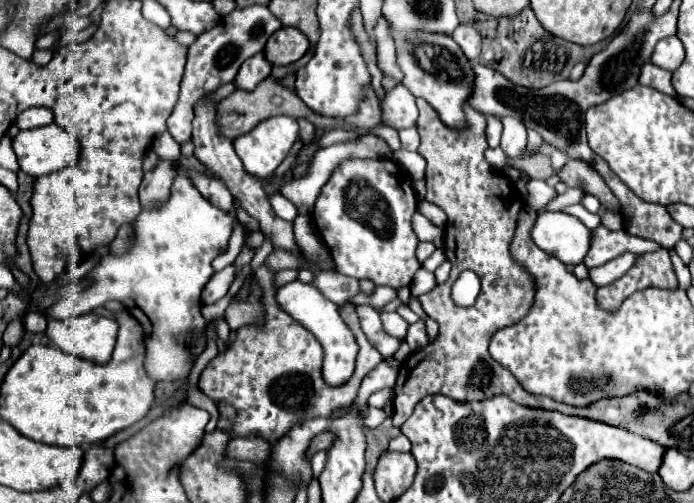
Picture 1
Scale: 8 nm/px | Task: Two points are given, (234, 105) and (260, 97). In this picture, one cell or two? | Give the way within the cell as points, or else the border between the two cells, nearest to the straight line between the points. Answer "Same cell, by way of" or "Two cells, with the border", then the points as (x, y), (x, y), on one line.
Same cell, by way of (247, 100)

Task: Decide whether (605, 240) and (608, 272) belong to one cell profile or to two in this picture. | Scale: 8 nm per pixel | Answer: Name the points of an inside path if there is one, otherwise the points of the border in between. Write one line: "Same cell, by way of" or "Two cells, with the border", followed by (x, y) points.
Two cells, with the border (589, 270), (599, 267), (610, 261), (610, 259), (614, 259), (615, 256), (623, 255), (627, 252), (639, 254)

